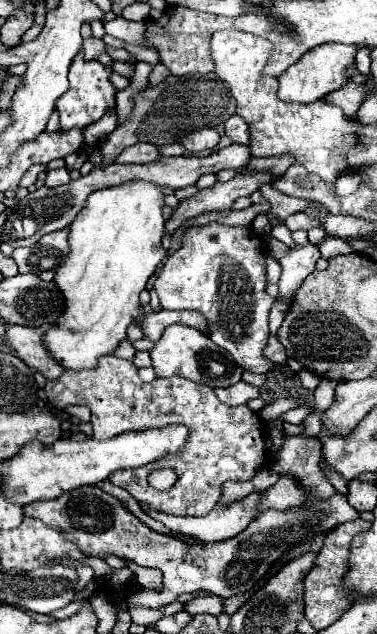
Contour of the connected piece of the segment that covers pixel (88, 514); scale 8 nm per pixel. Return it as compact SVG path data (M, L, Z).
M98 486L76 488L74 492L66 492L58 500L30 504L24 508L24 516L38 518L46 522L46 526L60 530L66 540L78 544L78 548L82 548L82 552L88 556L102 558L104 554L116 554L120 558L136 562L138 566L158 568L164 574L164 588L160 592L144 590L136 594L136 600L130 600L132 606L158 610L166 604L172 604L184 592L206 590L220 598L248 592L292 546L310 540L314 534L328 534L338 524L356 520L358 512L348 504L346 496L336 492L332 498L308 502L304 506L294 506L282 512L264 510L238 536L204 546L188 546L172 536L154 532L132 512L128 512L120 500L102 492Z

